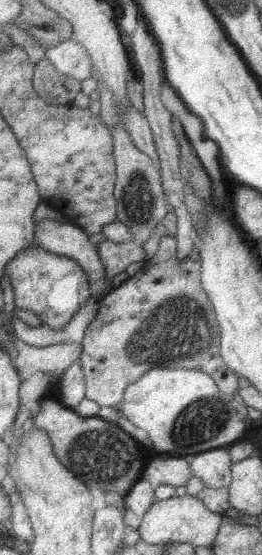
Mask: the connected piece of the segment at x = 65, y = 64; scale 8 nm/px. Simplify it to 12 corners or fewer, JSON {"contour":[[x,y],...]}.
{"contour":[[74,38],[44,52],[60,74],[90,78],[92,58]]}

